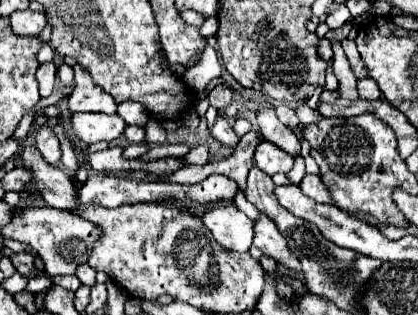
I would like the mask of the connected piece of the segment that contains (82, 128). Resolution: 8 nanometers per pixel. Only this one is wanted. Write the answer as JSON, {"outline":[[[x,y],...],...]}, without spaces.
{"outline":[[[71,113],[69,119],[79,141],[87,145],[97,141],[113,141],[123,133],[127,125],[119,115],[105,113]]]}

